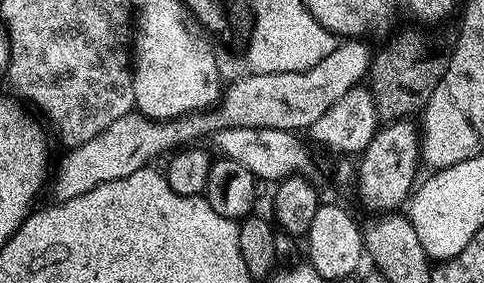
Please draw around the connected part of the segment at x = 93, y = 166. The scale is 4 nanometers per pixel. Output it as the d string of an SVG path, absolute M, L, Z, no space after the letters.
M344 39L337 44L336 49L330 55L326 55L326 59L322 59L322 63L318 63L314 67L310 67L306 71L302 71L301 73L295 73L294 71L286 71L285 73L254 73L251 71L245 72L245 77L240 77L236 82L233 83L232 86L225 88L223 90L222 96L219 98L218 104L215 107L208 107L203 111L195 111L191 113L185 113L179 117L173 117L167 120L153 120L151 117L145 117L143 113L139 111L133 111L131 113L127 113L126 115L122 115L122 119L114 119L114 123L110 123L110 127L106 131L102 131L99 135L97 135L94 139L90 139L86 143L82 143L81 145L69 148L67 150L68 154L65 155L64 158L60 161L60 167L55 168L54 171L54 181L56 177L56 193L57 198L60 201L69 201L70 199L74 199L78 195L82 195L86 191L90 191L94 187L98 187L102 183L110 183L114 179L126 179L126 175L134 175L134 171L138 171L139 169L145 168L149 163L155 162L152 161L155 159L159 153L167 154L169 151L175 150L177 147L187 146L189 143L195 142L192 141L195 137L204 137L207 135L215 135L219 132L220 129L228 129L228 128L280 128L287 129L293 131L301 131L300 129L304 129L304 131L311 130L312 124L316 122L318 119L322 117L338 101L338 99L342 99L342 95L346 95L346 91L350 91L351 89L357 88L365 80L368 67L370 64L370 52L368 53L368 49L364 46L365 42L360 39Z

